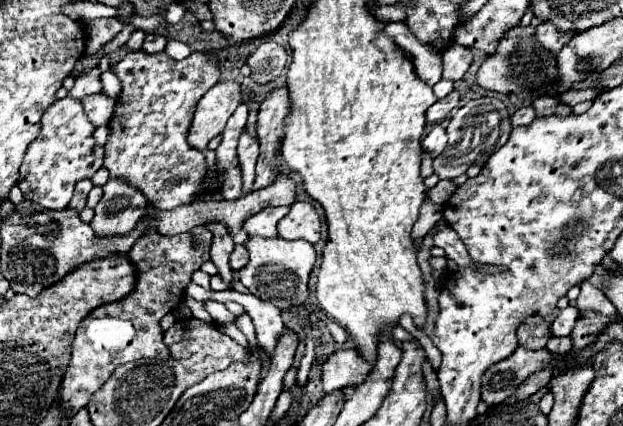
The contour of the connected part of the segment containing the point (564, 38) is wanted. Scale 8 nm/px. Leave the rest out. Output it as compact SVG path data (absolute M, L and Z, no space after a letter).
M543 21L541 25L537 25L537 33L535 33L535 39L551 53L559 53L561 47L571 41L571 37L573 37L573 31L561 31L549 21Z

